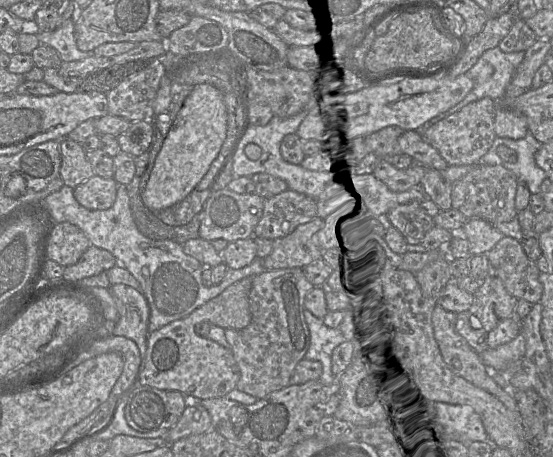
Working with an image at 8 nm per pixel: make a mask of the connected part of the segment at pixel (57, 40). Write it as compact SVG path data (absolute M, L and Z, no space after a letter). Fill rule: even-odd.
M73 19L67 20L53 31L38 33L40 42L56 49L63 62L80 61L91 54L77 47Z

